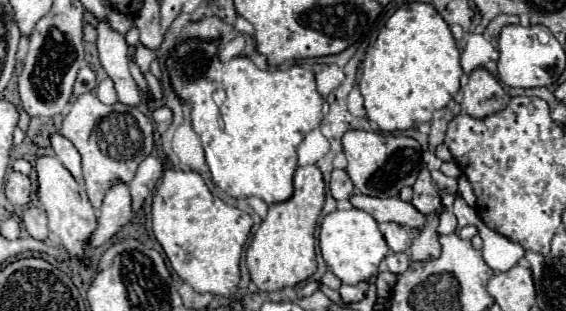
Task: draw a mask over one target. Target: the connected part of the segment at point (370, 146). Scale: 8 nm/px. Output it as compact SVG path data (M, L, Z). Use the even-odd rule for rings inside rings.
M348 131L342 139L348 159L346 173L354 181L356 189L372 197L398 197L402 187L412 187L422 169L422 149L416 139L390 133Z

